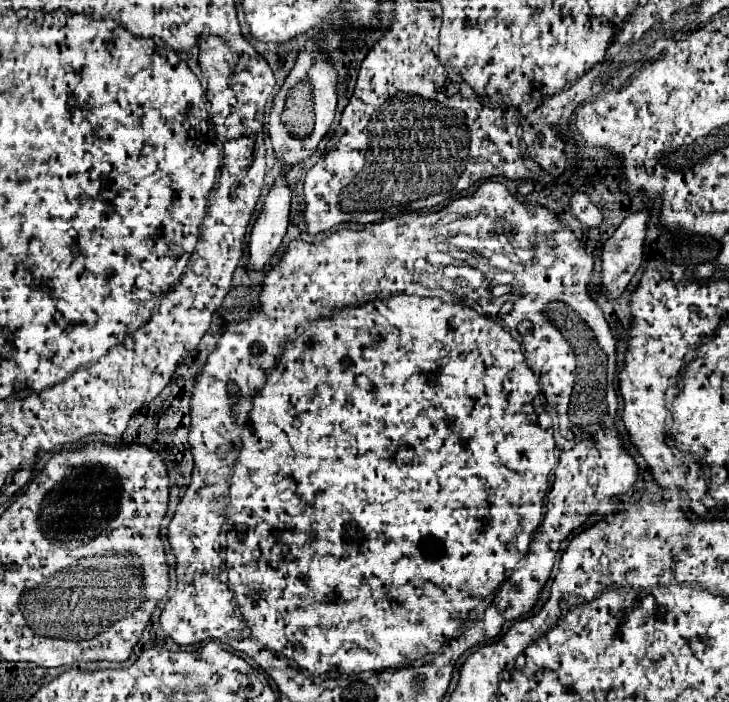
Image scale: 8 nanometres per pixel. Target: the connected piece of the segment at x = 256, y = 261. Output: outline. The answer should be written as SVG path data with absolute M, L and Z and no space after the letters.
M278 176L252 226L248 270L264 270L266 264L272 260L272 254L280 248L288 228L290 196L292 194L286 184L286 178Z

